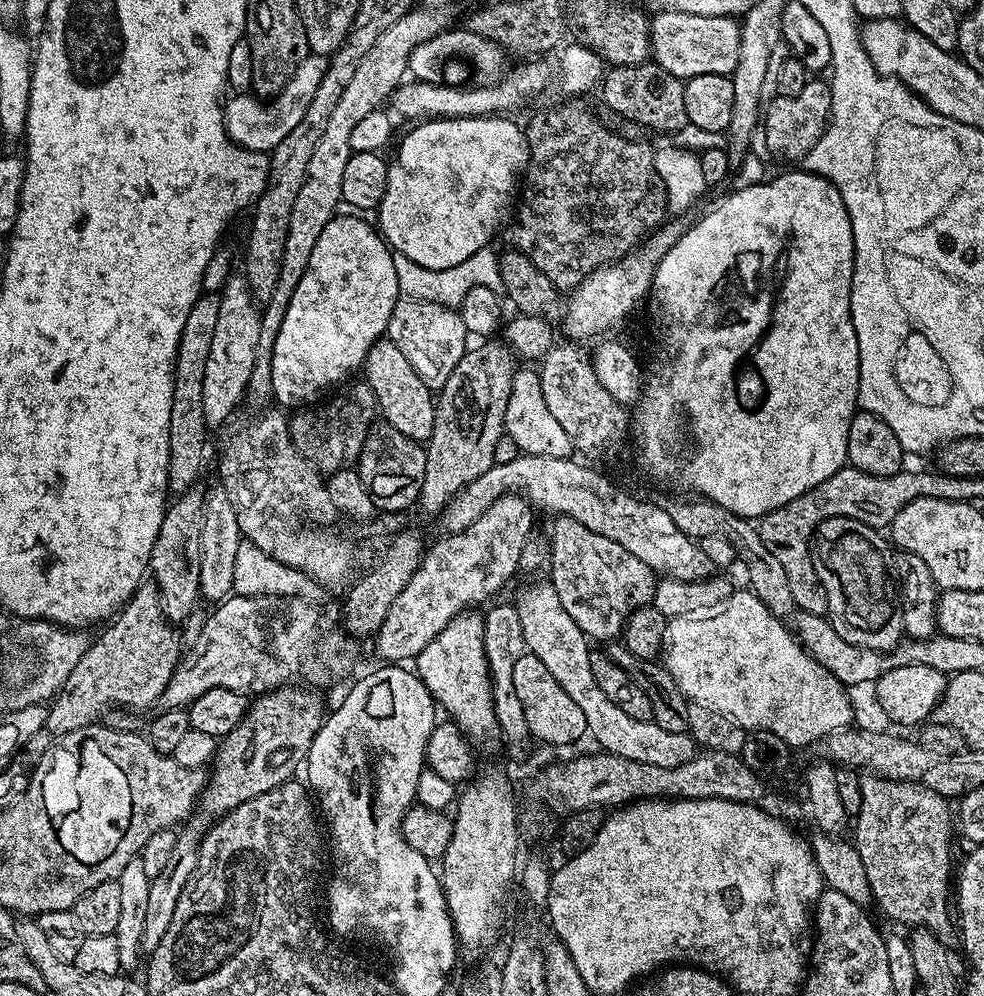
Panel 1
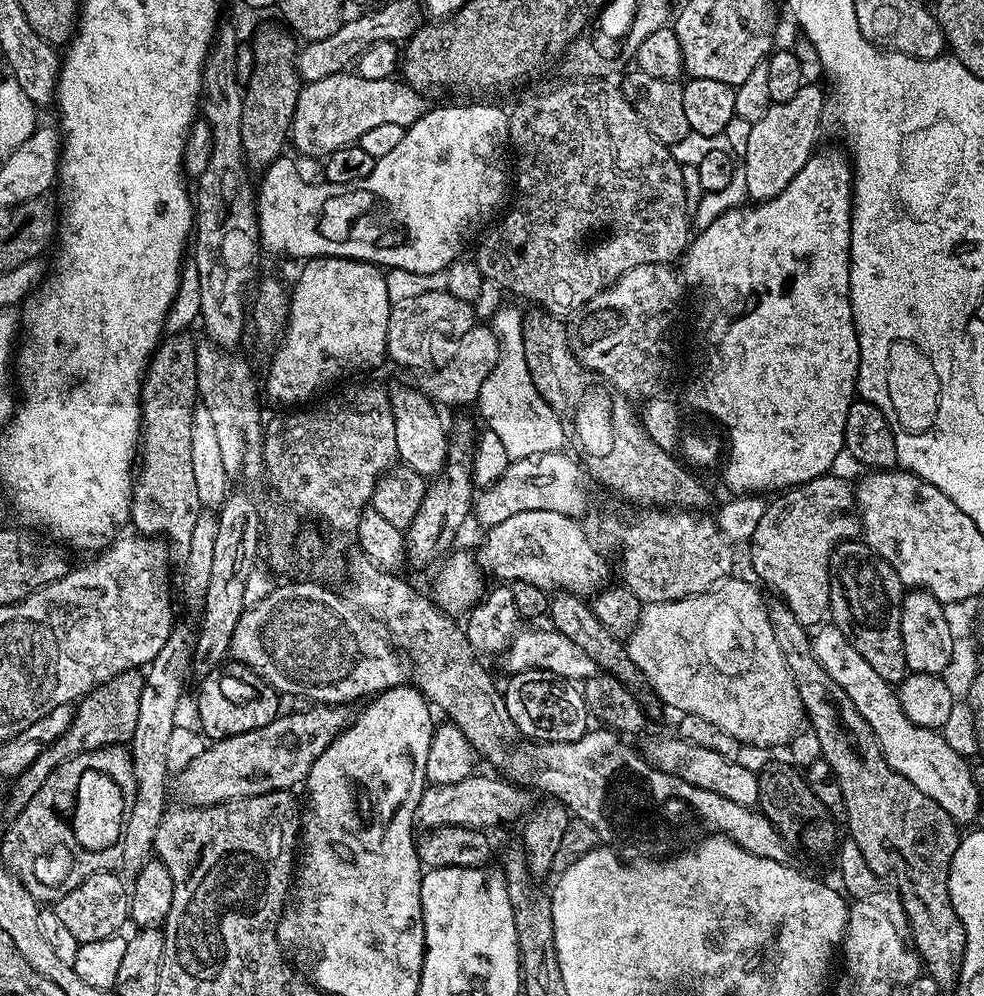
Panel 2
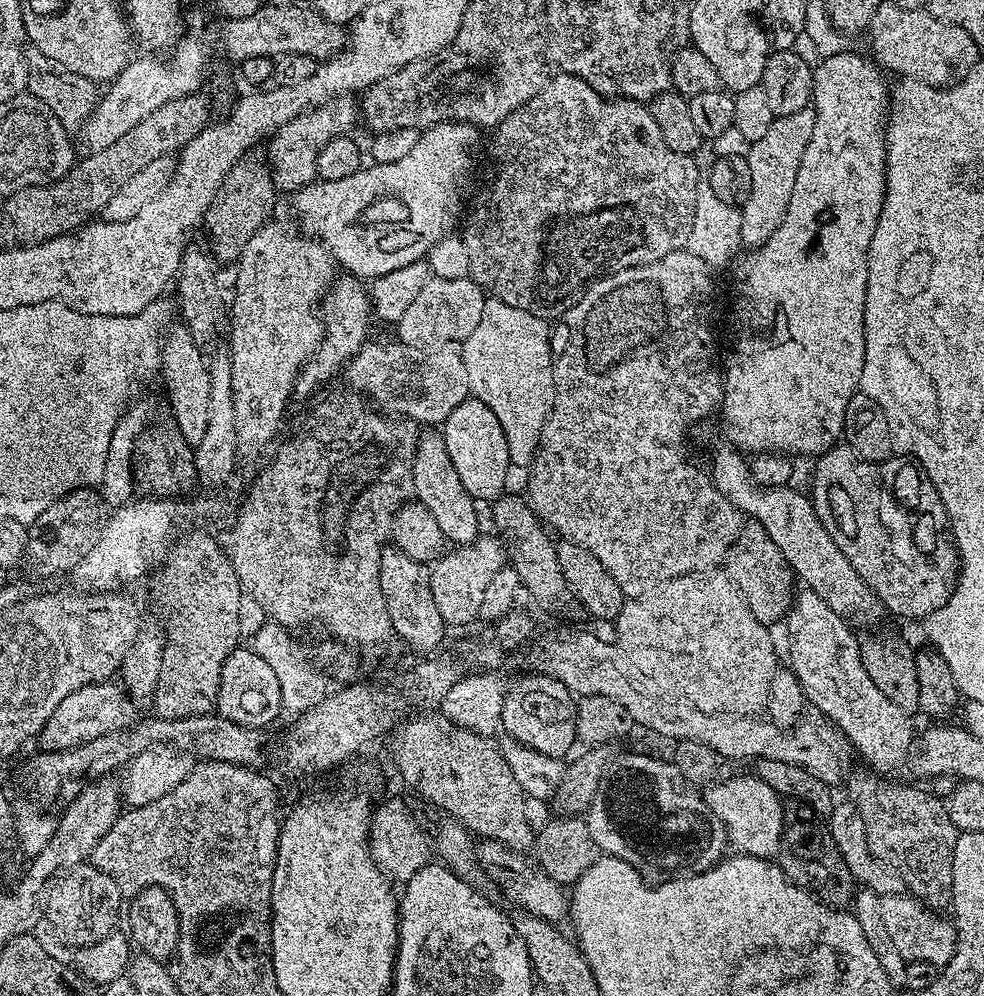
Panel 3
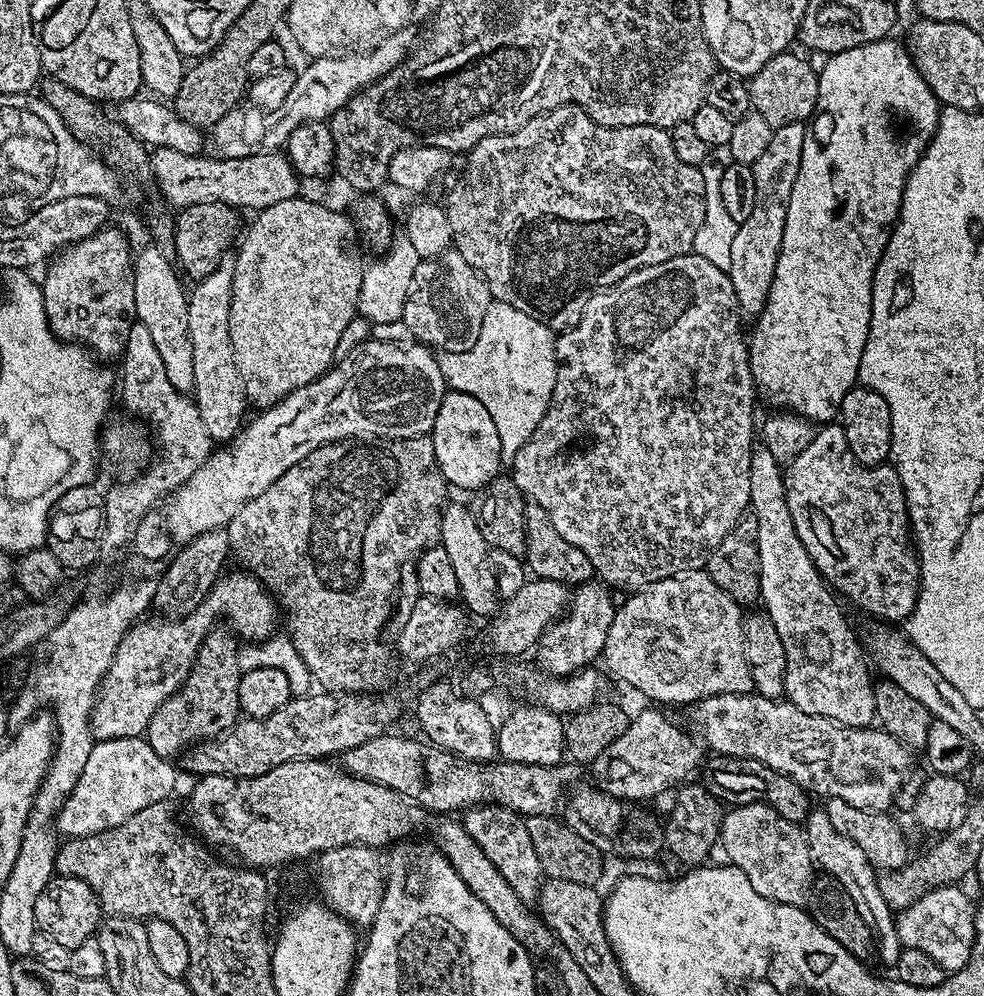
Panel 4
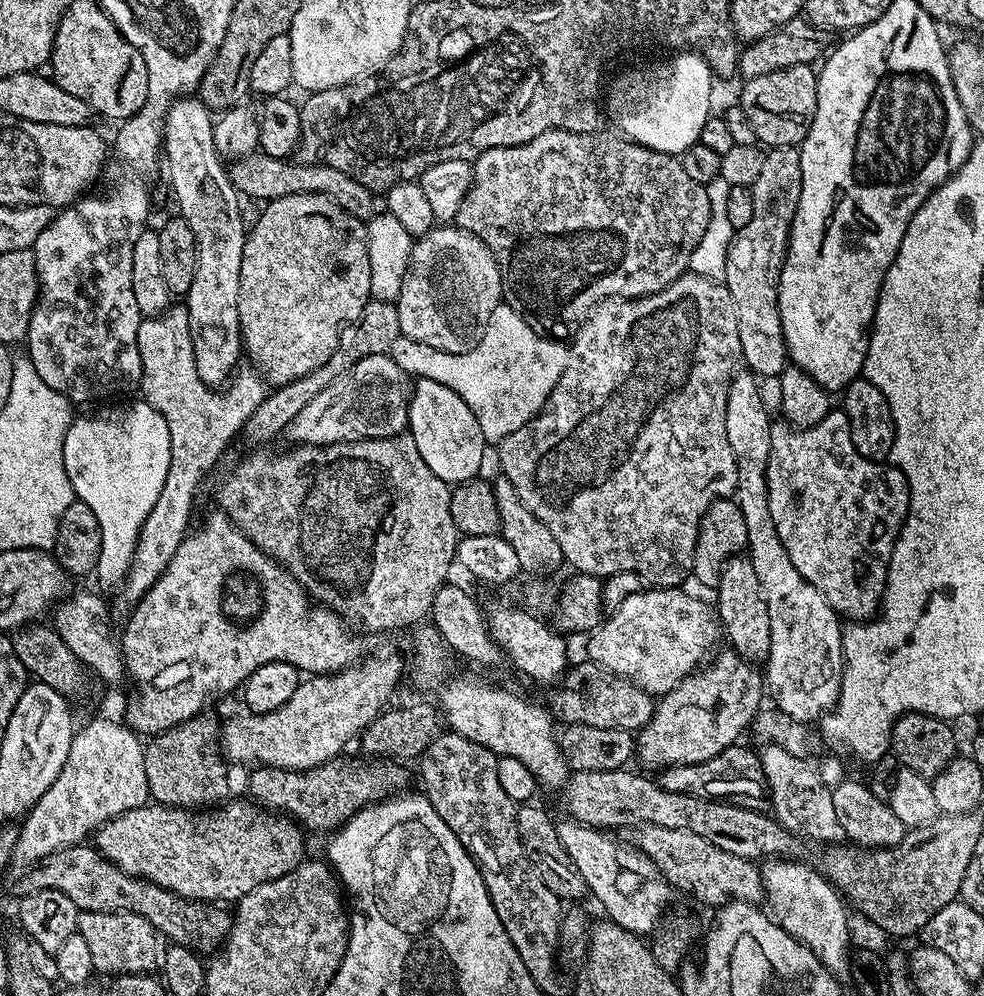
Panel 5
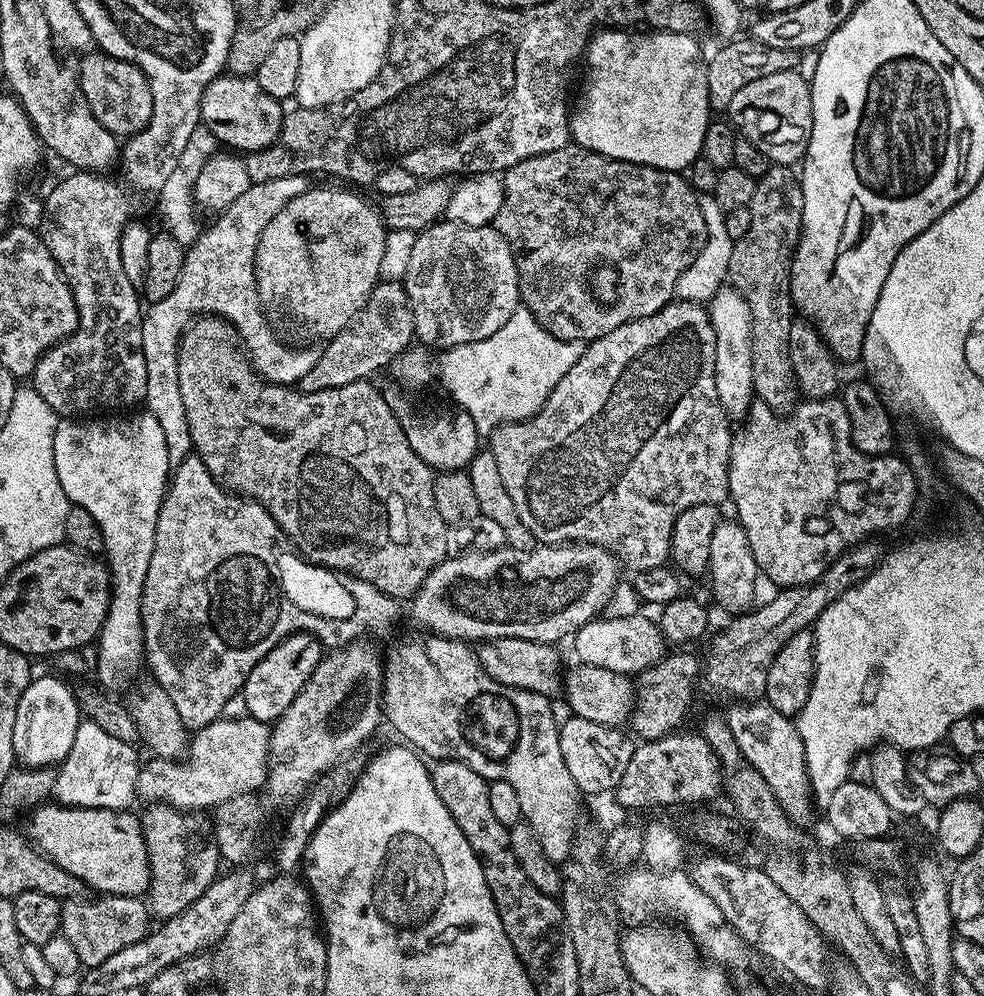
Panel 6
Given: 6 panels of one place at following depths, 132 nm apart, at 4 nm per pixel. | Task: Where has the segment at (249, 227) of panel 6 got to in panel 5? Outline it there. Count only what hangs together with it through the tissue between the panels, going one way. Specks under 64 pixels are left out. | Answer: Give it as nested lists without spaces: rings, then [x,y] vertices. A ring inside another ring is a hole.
[[[172,306],[162,316],[141,319],[136,345],[142,358],[138,388],[139,391],[144,391],[141,392],[143,400],[154,406],[162,418],[166,418],[166,426],[170,426],[172,437],[188,436],[188,440],[181,444],[180,441],[173,443],[170,470],[166,474],[162,494],[158,494],[158,502],[154,502],[154,510],[150,510],[140,531],[128,578],[122,585],[122,593],[129,602],[142,599],[166,570],[170,558],[174,558],[176,547],[189,531],[192,499],[195,498],[200,483],[219,462],[224,447],[241,433],[244,424],[266,395],[265,381],[248,364],[233,371],[226,386],[228,392],[210,390],[199,380],[198,370],[195,369],[192,334],[188,326],[188,312],[184,306]]]

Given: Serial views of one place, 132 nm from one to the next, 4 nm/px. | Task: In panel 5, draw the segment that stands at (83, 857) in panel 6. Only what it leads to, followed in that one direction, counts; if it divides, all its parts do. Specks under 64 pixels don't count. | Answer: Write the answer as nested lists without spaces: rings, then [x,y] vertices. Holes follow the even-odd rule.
[[[247,799],[231,800],[215,810],[143,804],[97,828],[94,847],[126,874],[149,880],[187,900],[238,902],[262,882],[282,878],[301,864],[306,856],[305,833],[301,825],[283,814],[265,810]]]

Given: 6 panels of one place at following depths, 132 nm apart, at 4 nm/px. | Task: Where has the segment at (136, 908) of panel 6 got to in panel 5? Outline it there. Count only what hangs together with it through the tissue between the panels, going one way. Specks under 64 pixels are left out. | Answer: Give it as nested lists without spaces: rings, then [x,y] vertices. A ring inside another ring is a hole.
[[[81,912],[78,930],[82,938],[86,938],[97,973],[152,974],[157,971],[158,933],[146,918],[133,912]]]

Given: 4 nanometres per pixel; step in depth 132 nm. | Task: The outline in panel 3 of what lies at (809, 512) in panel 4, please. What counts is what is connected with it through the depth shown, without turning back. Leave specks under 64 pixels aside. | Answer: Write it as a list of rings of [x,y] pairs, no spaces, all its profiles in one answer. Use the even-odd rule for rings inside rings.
[[[837,446],[831,448],[829,452],[824,452],[815,461],[816,469],[812,472],[812,492],[810,491],[810,499],[816,508],[817,516],[823,522],[826,530],[833,536],[834,542],[837,543],[850,560],[850,564],[854,566],[858,574],[867,582],[870,590],[877,596],[883,604],[883,607],[893,612],[896,616],[901,616],[904,620],[923,621],[934,610],[938,610],[941,606],[952,597],[952,592],[956,588],[956,577],[958,575],[958,553],[955,543],[950,535],[950,525],[948,523],[948,515],[944,509],[942,498],[938,494],[938,490],[930,482],[928,473],[911,458],[893,458],[883,460],[875,464],[869,460],[862,460],[851,448],[847,446]]]

